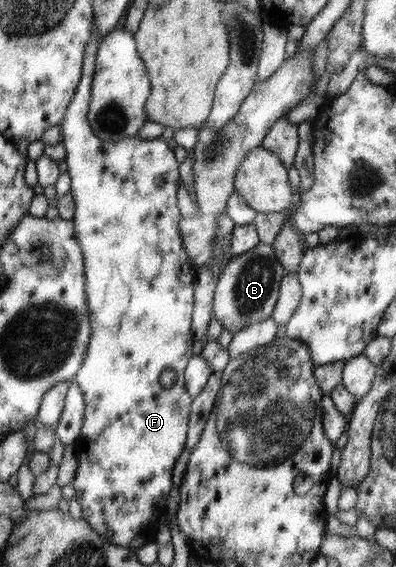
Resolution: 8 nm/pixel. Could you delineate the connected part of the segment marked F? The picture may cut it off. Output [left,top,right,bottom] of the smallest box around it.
[60,26,197,550]

